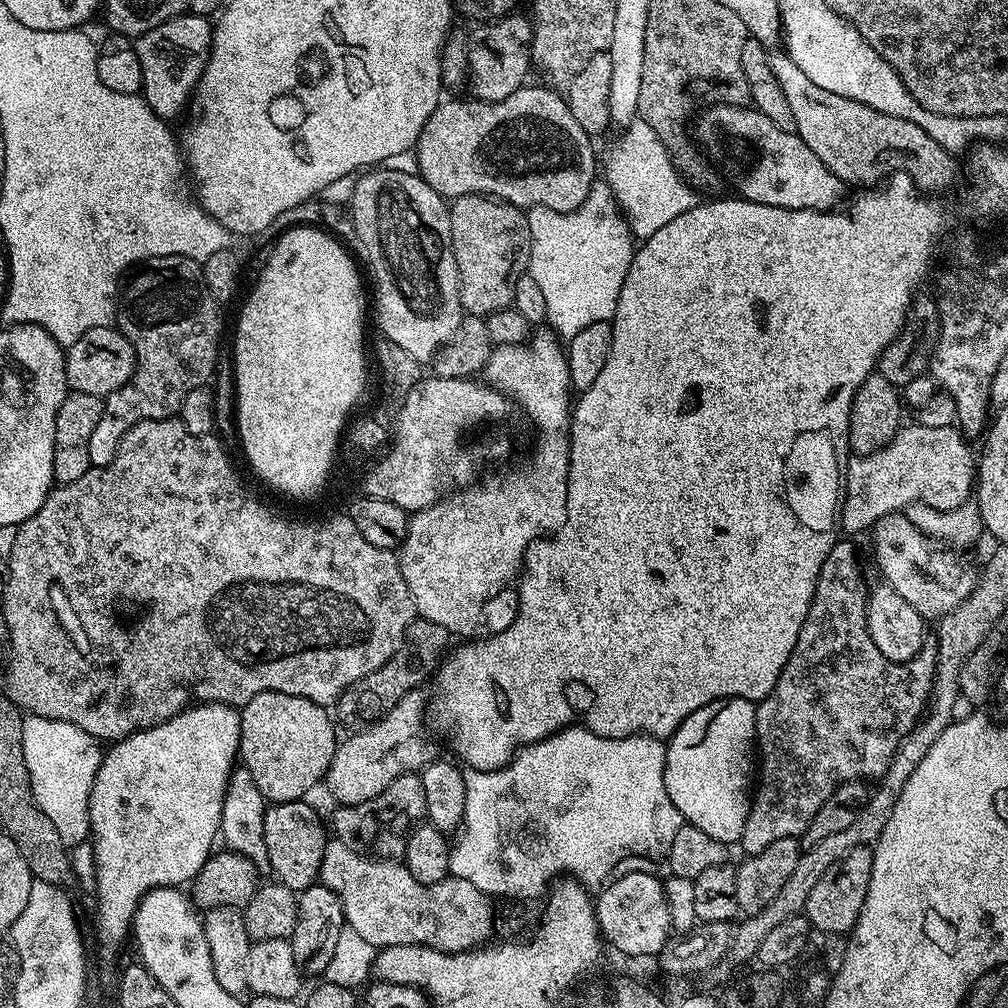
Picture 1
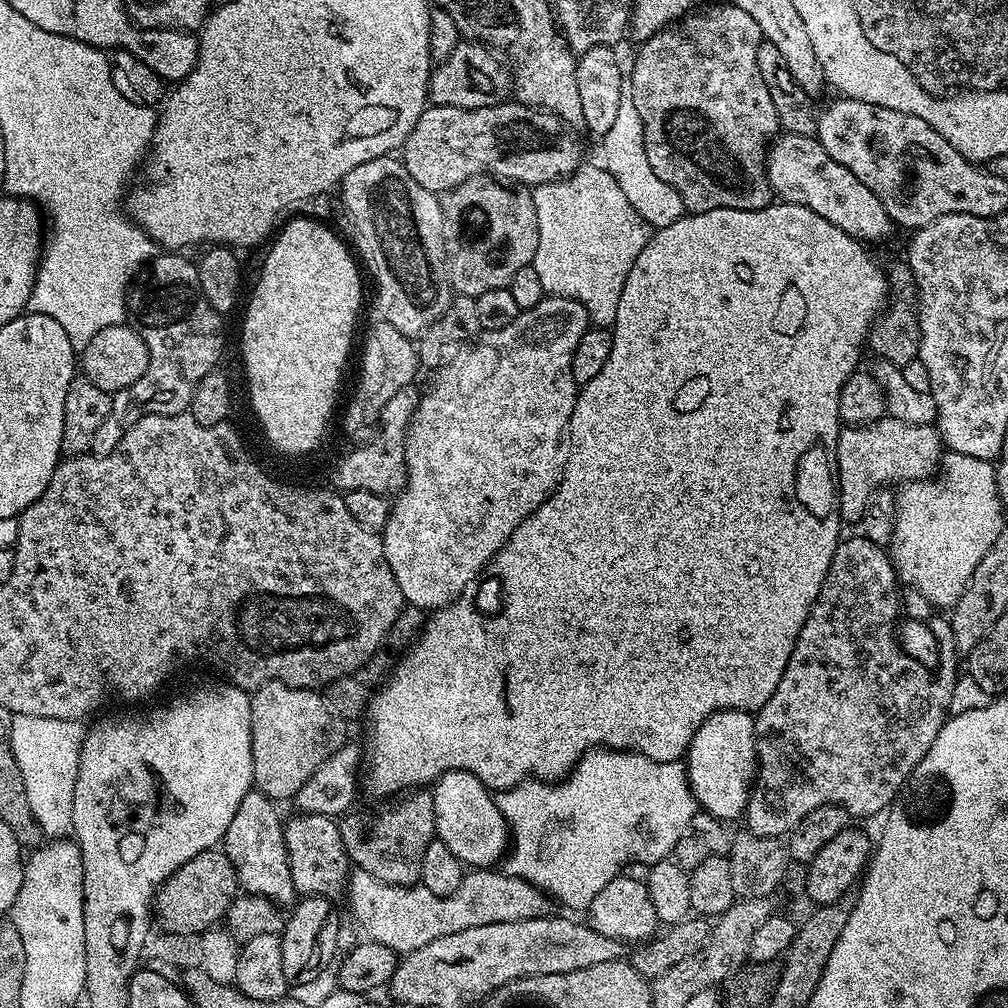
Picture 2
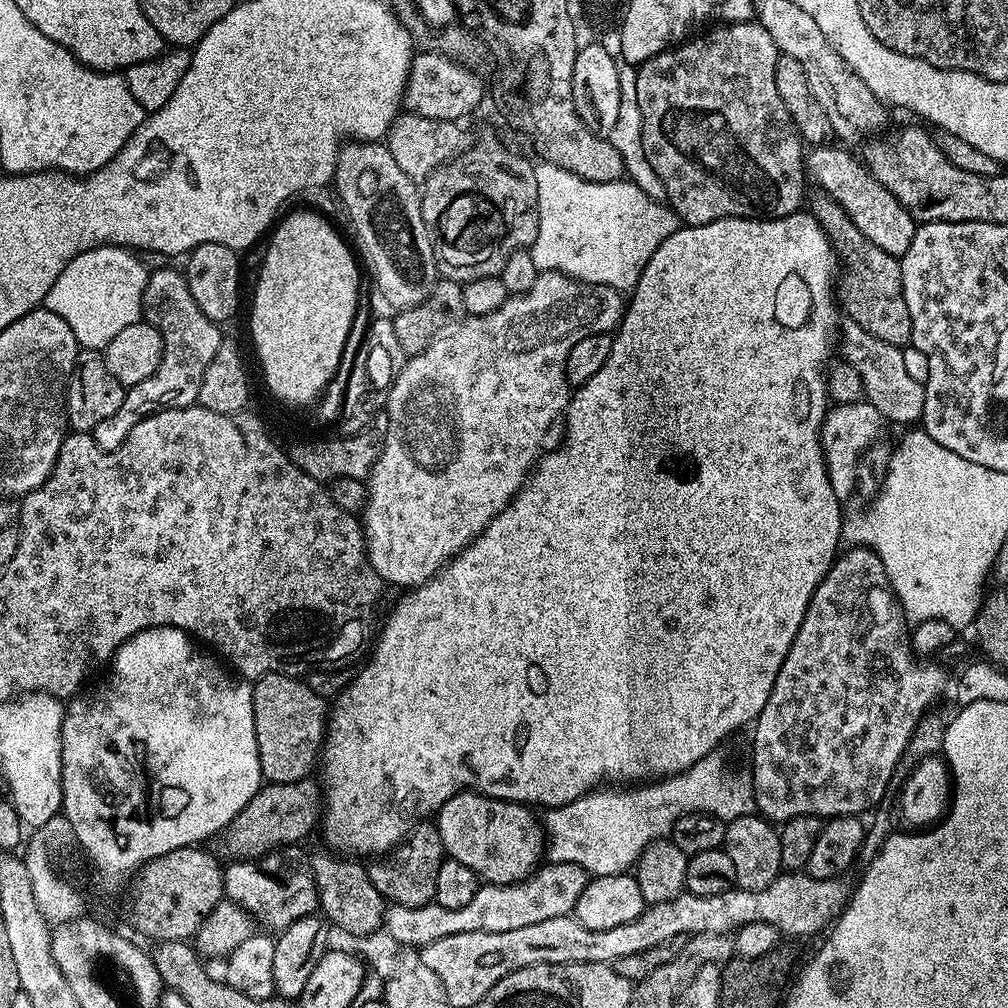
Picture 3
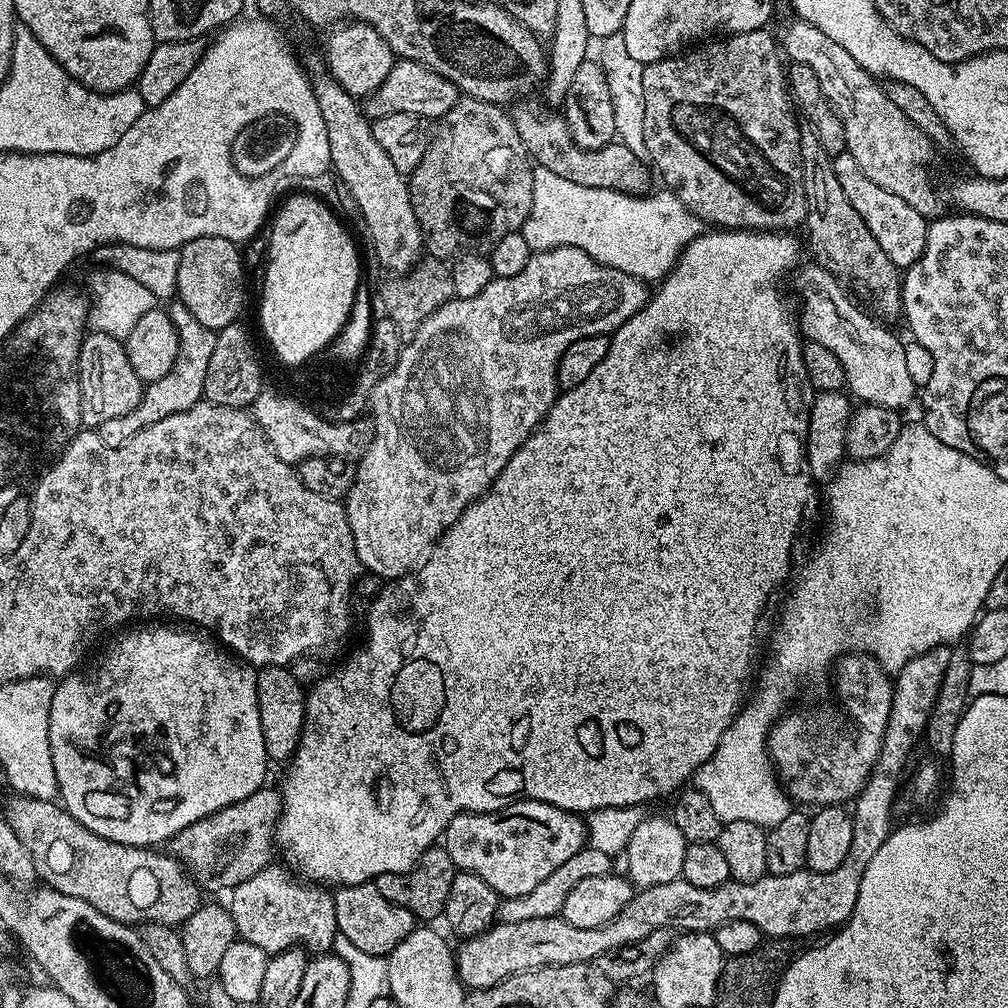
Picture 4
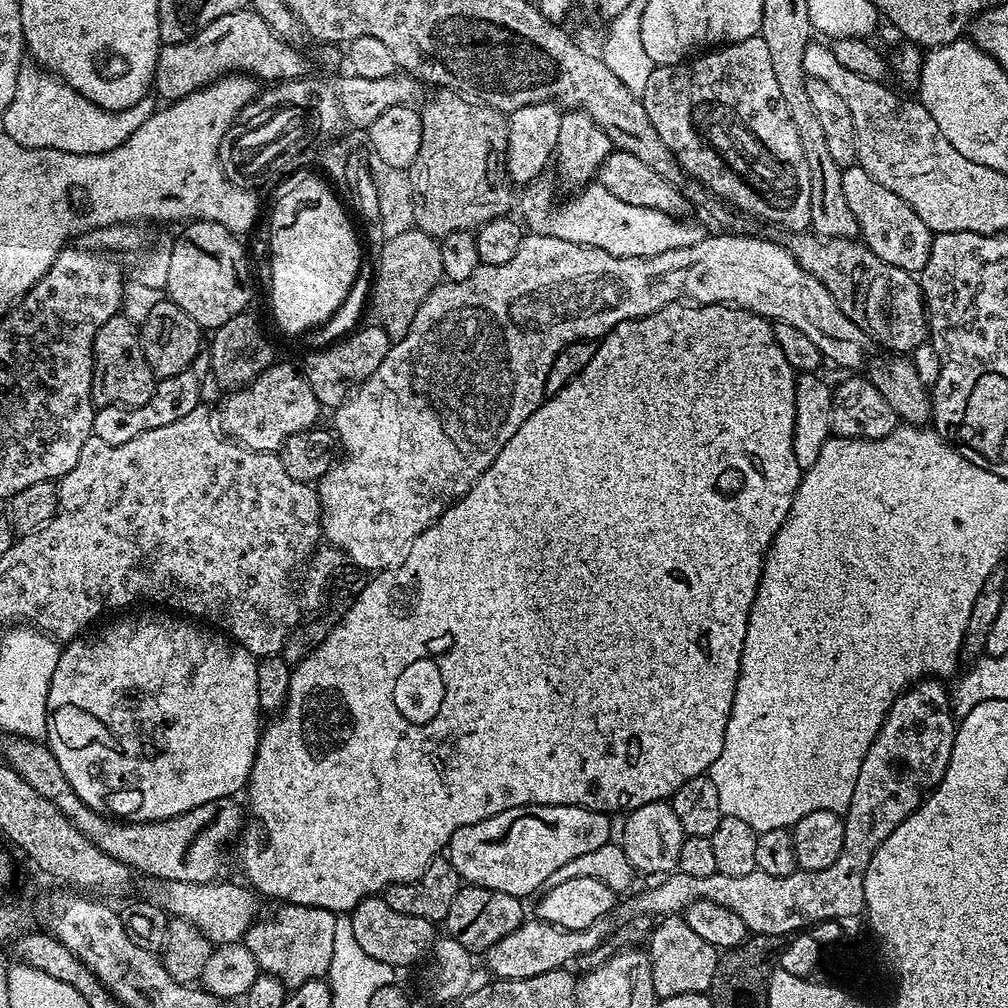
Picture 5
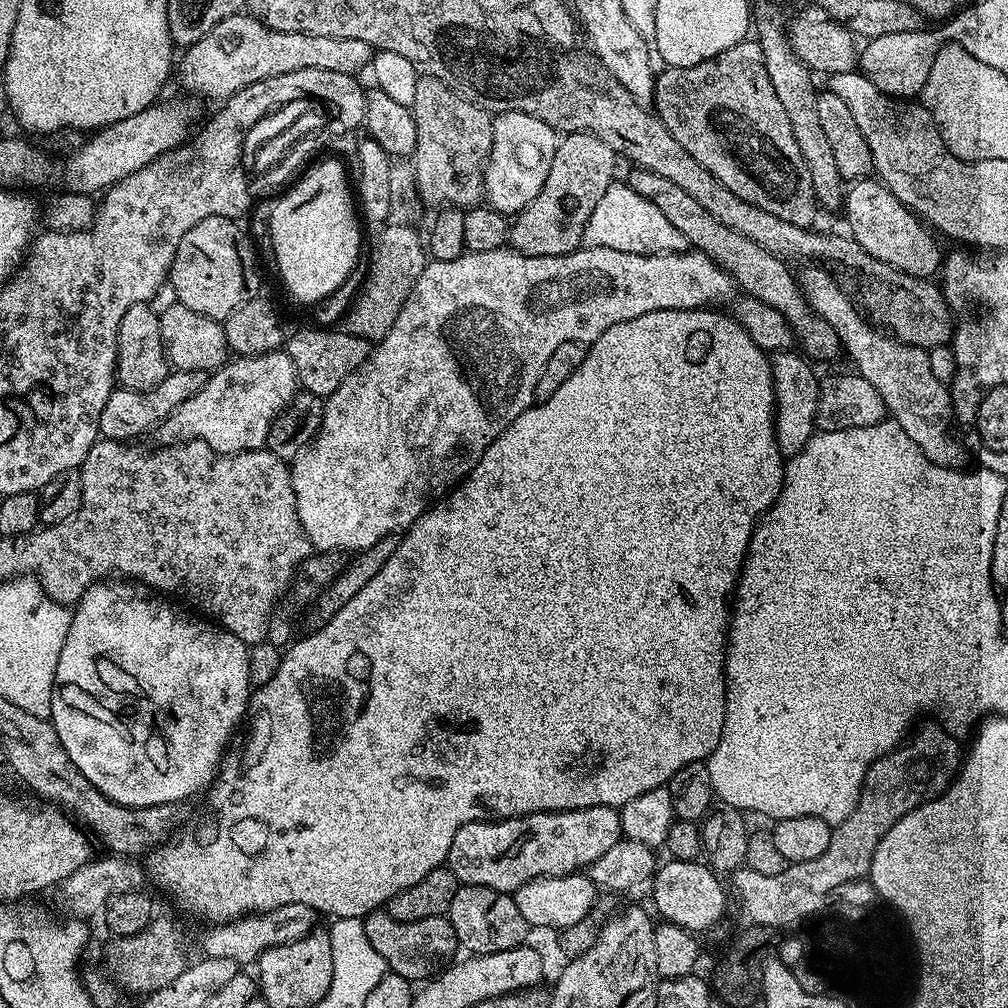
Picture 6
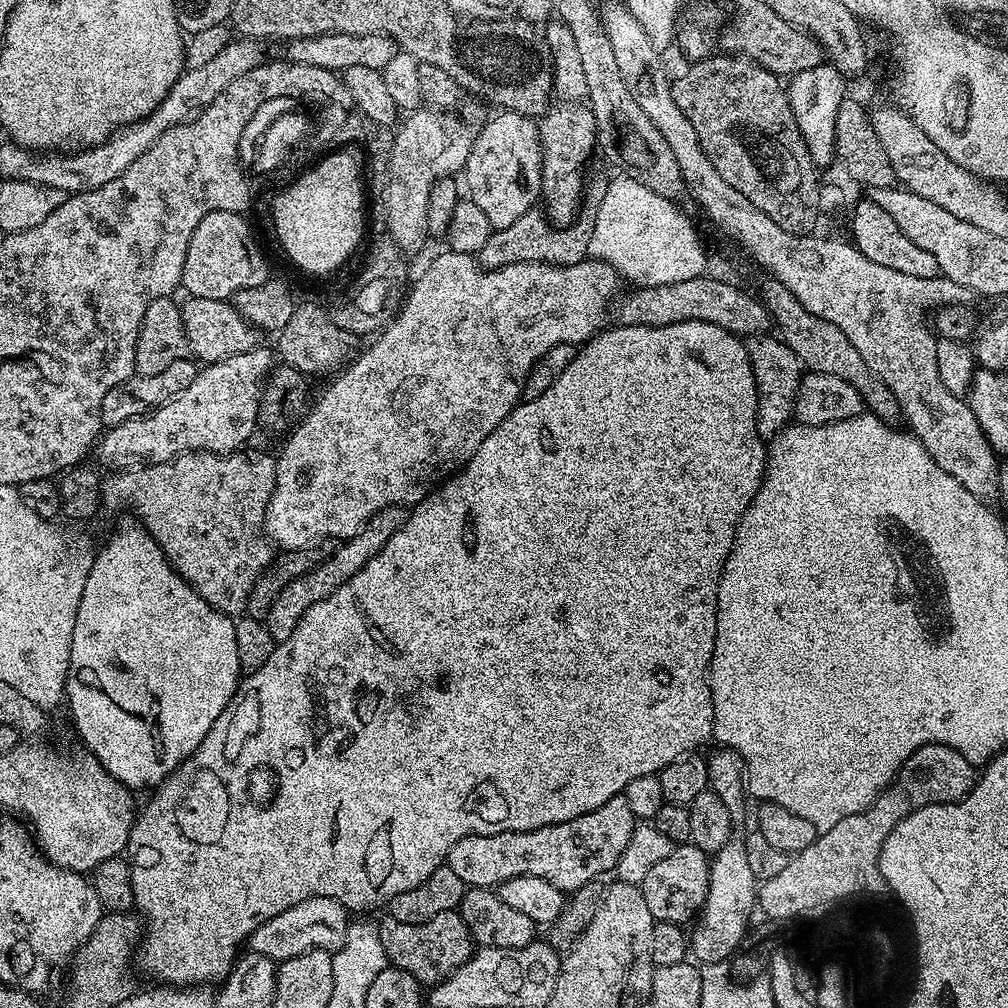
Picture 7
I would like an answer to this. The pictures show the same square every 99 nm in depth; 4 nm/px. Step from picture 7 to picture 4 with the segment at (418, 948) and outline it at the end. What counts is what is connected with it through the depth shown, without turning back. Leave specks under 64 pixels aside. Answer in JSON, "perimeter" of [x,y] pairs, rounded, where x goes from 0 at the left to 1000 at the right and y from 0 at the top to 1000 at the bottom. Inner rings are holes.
{"perimeter":[[[369,875],[342,877],[334,880],[331,885],[331,907],[336,928],[347,931],[347,935],[351,935],[351,938],[355,938],[355,942],[363,942],[363,946],[382,950],[415,920],[415,914],[412,909],[407,907],[407,903],[383,895],[383,891],[379,891],[379,887],[375,887],[372,876]]]}

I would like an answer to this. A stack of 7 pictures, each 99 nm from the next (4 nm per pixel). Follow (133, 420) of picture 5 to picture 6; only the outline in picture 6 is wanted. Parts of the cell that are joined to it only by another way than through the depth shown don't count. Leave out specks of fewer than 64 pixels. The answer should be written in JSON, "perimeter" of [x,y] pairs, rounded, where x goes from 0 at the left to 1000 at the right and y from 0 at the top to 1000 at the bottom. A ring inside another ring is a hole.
{"perimeter":[[[172,368],[157,383],[148,389],[134,389],[132,385],[112,385],[109,395],[105,395],[105,403],[101,403],[101,415],[97,415],[99,433],[104,437],[120,438],[134,438],[134,433],[142,429],[158,426],[169,411],[176,409],[185,399],[185,395],[192,395],[196,387],[200,387],[204,373],[201,369]]]}

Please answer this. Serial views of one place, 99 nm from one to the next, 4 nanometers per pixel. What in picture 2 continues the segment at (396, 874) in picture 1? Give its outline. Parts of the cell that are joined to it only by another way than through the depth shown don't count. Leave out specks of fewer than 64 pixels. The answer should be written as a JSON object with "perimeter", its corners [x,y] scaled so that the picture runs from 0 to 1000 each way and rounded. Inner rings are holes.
{"perimeter":[[[353,863],[345,870],[344,893],[349,900],[350,911],[362,925],[360,928],[394,946],[410,944],[423,938],[423,935],[431,935],[431,931],[442,931],[442,927],[466,923],[466,919],[534,911],[545,904],[546,898],[545,890],[537,881],[496,863],[461,864],[458,879],[445,889],[427,887],[427,883],[420,879],[391,879]]]}

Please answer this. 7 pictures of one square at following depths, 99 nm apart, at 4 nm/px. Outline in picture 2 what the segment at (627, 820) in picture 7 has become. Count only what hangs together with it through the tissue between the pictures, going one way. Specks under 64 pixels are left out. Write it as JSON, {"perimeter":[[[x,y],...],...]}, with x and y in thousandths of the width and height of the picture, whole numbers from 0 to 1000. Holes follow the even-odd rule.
{"perimeter":[[[462,764],[443,766],[433,773],[428,779],[427,785],[431,792],[433,832],[438,834],[442,843],[446,843],[446,847],[450,847],[450,851],[454,851],[457,857],[468,863],[484,863],[495,858],[501,852],[506,840],[504,816],[498,808],[498,804],[494,804],[492,790],[474,771]]]}

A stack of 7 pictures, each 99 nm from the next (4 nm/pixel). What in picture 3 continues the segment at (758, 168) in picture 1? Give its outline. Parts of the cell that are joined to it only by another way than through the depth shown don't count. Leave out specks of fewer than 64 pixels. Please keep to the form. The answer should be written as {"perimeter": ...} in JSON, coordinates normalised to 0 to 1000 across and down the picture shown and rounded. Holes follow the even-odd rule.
{"perimeter":[[[810,145],[801,152],[801,178],[805,182],[807,179],[816,193],[827,196],[831,204],[839,208],[847,224],[851,224],[851,228],[855,228],[855,232],[859,232],[867,244],[879,248],[879,252],[884,254],[897,254],[899,248],[903,248],[903,240],[907,240],[910,218],[899,208],[899,204],[895,204],[895,200],[891,200],[891,196],[887,196],[887,192],[883,192],[883,188],[879,188],[879,185],[875,185],[875,181],[861,172],[861,168],[850,156],[848,159],[839,148],[829,146]]]}

